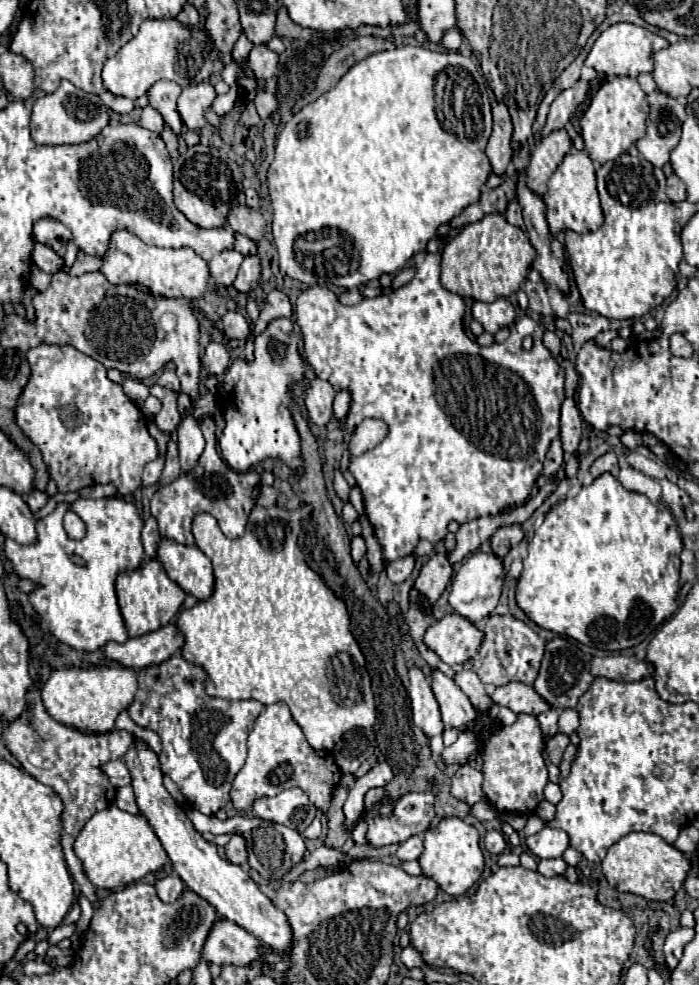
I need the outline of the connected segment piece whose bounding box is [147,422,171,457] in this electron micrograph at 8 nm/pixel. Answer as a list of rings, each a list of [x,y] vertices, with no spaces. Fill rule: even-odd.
[[[153,422],[147,425],[149,434],[156,440],[159,455],[165,457],[167,450],[167,442],[170,440],[170,434],[162,433]]]

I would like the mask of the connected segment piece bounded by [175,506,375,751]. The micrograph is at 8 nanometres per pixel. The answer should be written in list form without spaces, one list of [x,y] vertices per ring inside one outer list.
[[[255,506],[245,534],[237,540],[223,536],[213,516],[197,514],[193,518],[191,532],[197,548],[203,550],[213,562],[215,586],[207,600],[199,600],[193,608],[181,610],[175,626],[185,636],[181,656],[189,664],[201,666],[207,674],[205,690],[209,696],[227,700],[253,698],[261,704],[285,702],[293,720],[307,736],[307,742],[319,751],[331,750],[343,732],[353,730],[355,726],[373,726],[375,704],[369,674],[365,670],[365,658],[353,634],[349,632],[347,608],[303,562],[301,550],[297,548],[301,518],[305,518],[309,512],[309,506],[303,506],[301,512],[283,512],[277,506]]]

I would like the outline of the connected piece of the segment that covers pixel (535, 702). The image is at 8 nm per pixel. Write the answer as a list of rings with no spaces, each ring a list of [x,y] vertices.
[[[511,682],[495,688],[495,692],[491,694],[491,700],[495,704],[501,704],[513,710],[515,714],[541,714],[549,710],[549,704],[545,704],[545,700],[537,696],[533,686],[527,686],[521,682]]]

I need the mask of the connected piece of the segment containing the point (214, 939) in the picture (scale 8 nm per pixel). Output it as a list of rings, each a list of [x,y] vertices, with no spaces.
[[[219,918],[207,934],[203,956],[207,962],[215,962],[219,966],[225,964],[243,966],[259,958],[257,946],[259,940],[245,928],[237,926],[231,920]]]

